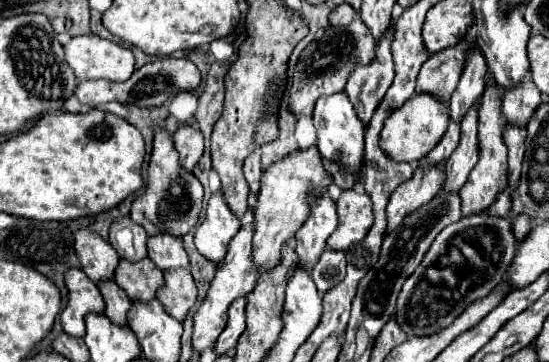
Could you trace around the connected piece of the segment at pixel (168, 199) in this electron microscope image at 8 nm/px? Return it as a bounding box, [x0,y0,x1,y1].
[130,129,204,237]

